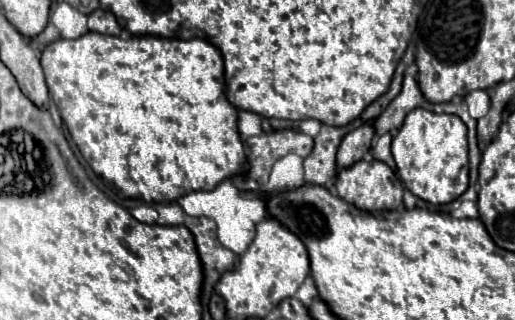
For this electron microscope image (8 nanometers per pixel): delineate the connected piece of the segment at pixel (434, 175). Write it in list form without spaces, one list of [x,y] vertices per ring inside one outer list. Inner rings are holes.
[[[428,109],[410,111],[392,139],[392,157],[404,187],[432,205],[450,203],[468,187],[466,125],[456,115],[432,113]]]

